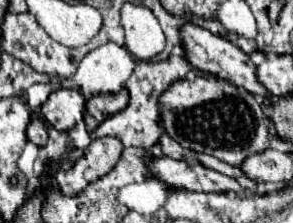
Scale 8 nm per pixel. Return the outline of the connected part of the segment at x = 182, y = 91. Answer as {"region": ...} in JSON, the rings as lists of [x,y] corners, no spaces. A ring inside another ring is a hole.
{"region":[[[195,76],[173,82],[159,96],[165,132],[183,148],[215,156],[227,164],[241,164],[253,152],[263,152],[271,138],[269,120],[255,98],[215,76]]]}

